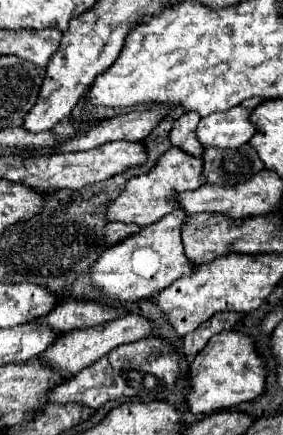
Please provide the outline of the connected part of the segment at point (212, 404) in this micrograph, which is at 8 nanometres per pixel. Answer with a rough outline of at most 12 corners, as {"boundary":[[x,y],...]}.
{"boundary":[[220,332],[190,366],[194,414],[250,402],[266,364],[242,332]]}

